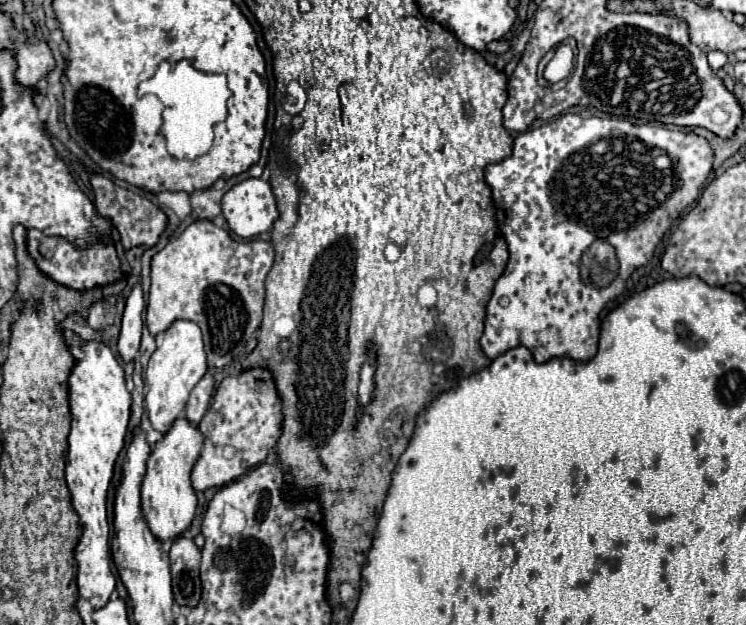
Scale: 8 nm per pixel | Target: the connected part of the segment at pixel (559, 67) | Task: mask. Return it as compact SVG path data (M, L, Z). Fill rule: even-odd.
M567 44L557 46L555 54L557 56L553 56L553 60L545 68L545 78L551 84L567 78L571 74L571 68L573 68L573 50Z

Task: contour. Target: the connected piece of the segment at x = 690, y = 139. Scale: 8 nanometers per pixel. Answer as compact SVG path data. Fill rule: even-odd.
M563 114L539 128L521 132L515 138L513 154L485 168L485 180L493 190L497 206L499 230L509 246L509 262L503 276L495 282L493 296L487 304L489 316L485 318L485 332L481 336L481 348L491 360L513 346L529 348L535 362L547 362L559 356L591 360L597 354L601 310L623 292L625 280L633 270L653 258L663 234L679 214L697 200L711 172L713 150L703 136L691 132L690 127L655 122L635 125L626 118L581 118L577 114ZM657 154L671 158L677 180L669 180L669 172L659 172L653 166L653 156ZM597 238L607 240L619 258L615 292L585 286L579 278L579 258Z

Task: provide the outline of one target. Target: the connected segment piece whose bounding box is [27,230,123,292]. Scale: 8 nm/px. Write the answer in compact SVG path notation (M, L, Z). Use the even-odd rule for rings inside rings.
M29 230L27 250L43 274L47 274L57 284L63 284L63 286L79 290L79 292L91 290L97 286L107 286L107 284L119 282L123 278L123 270L119 270L121 262L119 262L117 252L111 244L97 244L95 248L87 248L85 252L81 252L81 250L75 250L73 246L69 246L67 242L59 240L59 238L39 236L37 232Z

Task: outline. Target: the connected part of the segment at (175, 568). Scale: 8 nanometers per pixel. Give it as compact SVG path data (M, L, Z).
M181 536L171 544L169 556L171 556L175 602L179 606L195 608L201 600L201 580L199 580L201 550L193 544L193 540Z

